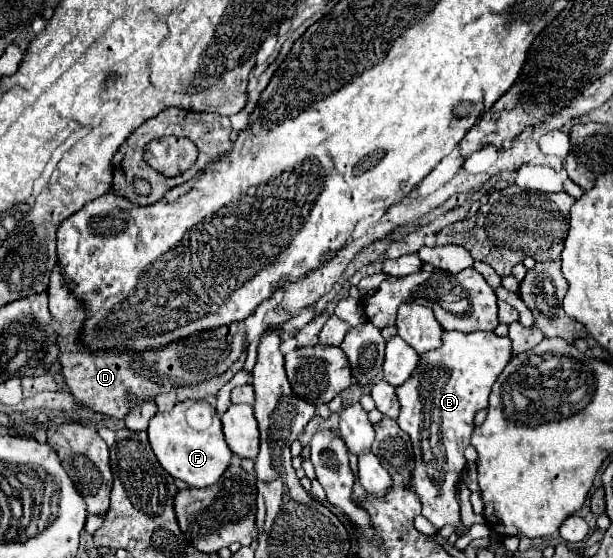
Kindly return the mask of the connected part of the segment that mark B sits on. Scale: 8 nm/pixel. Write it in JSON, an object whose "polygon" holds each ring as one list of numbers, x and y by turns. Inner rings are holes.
{"polygon":[[445,331,443,345,425,353,407,385,395,389,401,403,397,423,411,437,415,449,415,469,407,487,419,497,423,517,427,517,437,529,453,525,459,537,469,531,461,523,461,509,455,499,455,489,461,479,459,471,465,467,463,451,473,433,475,413,487,409,491,387,511,357,513,351,509,337,499,337,491,331,477,331,471,335]]}

